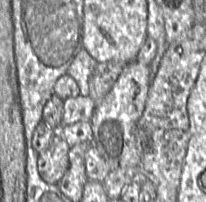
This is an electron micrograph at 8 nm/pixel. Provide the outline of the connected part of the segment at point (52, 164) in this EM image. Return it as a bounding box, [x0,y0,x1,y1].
[37,121,91,186]

